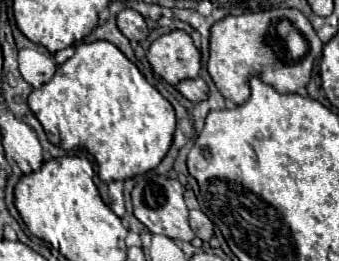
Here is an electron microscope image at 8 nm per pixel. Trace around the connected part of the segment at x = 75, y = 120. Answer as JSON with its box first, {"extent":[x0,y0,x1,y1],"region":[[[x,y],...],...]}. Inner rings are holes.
{"extent":[29,41,177,183],"region":[[[109,41],[75,45],[75,55],[57,67],[53,79],[31,91],[29,109],[53,145],[87,149],[99,165],[103,183],[155,169],[173,143],[177,123],[171,103]]]}

